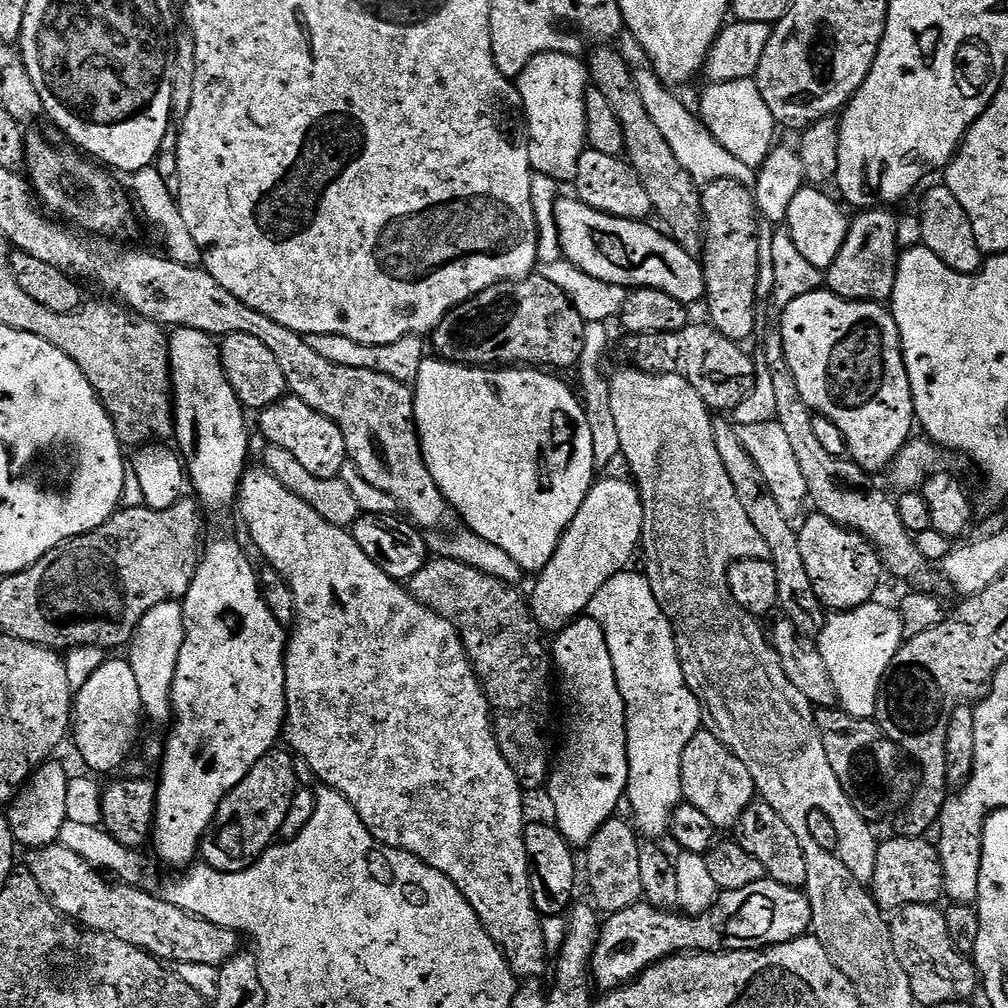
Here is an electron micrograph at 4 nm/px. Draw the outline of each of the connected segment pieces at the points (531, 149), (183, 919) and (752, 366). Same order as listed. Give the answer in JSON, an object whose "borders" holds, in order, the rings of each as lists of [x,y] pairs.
{"borders":[[[[572,58],[568,69],[557,80],[519,81],[520,104],[528,115],[528,136],[536,144],[527,145],[533,172],[541,172],[559,182],[575,181],[578,158],[586,150],[587,106],[585,96],[590,89],[590,77],[585,61]]],[[[59,842],[31,849],[27,855],[26,870],[34,874],[34,882],[38,882],[42,894],[46,894],[61,917],[72,919],[81,929],[105,932],[122,942],[130,942],[130,946],[149,952],[168,966],[197,964],[218,970],[241,951],[241,933],[233,928],[214,926],[212,922],[172,905],[157,893],[156,897],[152,892],[143,892],[142,887],[135,884],[107,884],[103,880],[105,877],[90,862]]],[[[711,323],[689,324],[677,332],[642,332],[628,339],[628,356],[633,365],[643,372],[678,374],[702,394],[702,402],[710,410],[724,414],[727,408],[736,408],[756,384],[758,364],[743,352],[737,341],[726,338]]]]}

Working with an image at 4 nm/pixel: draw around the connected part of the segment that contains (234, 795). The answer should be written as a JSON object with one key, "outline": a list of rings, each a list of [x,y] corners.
{"outline":[[[280,751],[267,752],[250,770],[250,774],[246,774],[246,778],[242,778],[242,782],[238,782],[230,794],[226,794],[200,841],[199,855],[204,864],[218,871],[243,872],[255,860],[259,860],[280,836],[280,827],[282,822],[286,822],[290,802],[294,802],[298,787],[296,768],[292,765],[293,753]]]}

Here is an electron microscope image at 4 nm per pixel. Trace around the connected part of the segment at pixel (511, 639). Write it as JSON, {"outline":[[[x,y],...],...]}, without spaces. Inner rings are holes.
{"outline":[[[432,558],[428,563],[422,566],[422,570],[418,570],[418,574],[414,574],[406,582],[406,587],[412,593],[412,597],[418,602],[422,602],[430,610],[434,610],[442,618],[446,618],[446,622],[450,622],[458,630],[458,634],[464,643],[466,654],[472,663],[472,669],[476,671],[476,677],[480,679],[480,685],[484,687],[484,693],[488,699],[488,706],[492,710],[494,723],[492,729],[496,735],[498,742],[498,750],[502,750],[502,758],[506,758],[506,762],[510,766],[510,770],[514,770],[514,774],[518,778],[521,789],[545,787],[550,771],[550,756],[548,760],[548,727],[552,724],[552,684],[554,688],[554,665],[550,655],[549,645],[544,644],[546,639],[545,633],[542,631],[539,622],[532,616],[532,609],[529,601],[520,597],[520,588],[507,584],[505,581],[491,577],[490,574],[483,573],[482,570],[475,569],[474,566],[463,564],[461,561],[445,558]]]}

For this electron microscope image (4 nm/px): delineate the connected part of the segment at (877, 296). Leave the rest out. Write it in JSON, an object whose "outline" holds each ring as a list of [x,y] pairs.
{"outline":[[[876,206],[873,212],[851,217],[846,242],[831,257],[826,269],[827,291],[847,300],[891,301],[896,285],[896,262],[902,249],[898,246],[897,217],[888,212],[891,211]]]}

